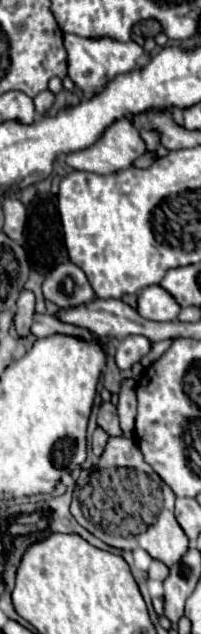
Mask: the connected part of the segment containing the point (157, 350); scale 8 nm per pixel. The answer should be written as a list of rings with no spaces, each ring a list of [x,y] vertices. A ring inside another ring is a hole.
[[[168,339],[168,341],[160,341],[157,343],[152,344],[152,349],[149,351],[147,355],[145,355],[141,360],[140,363],[144,368],[148,368],[154,361],[169,349],[170,343],[172,343],[172,339]]]

